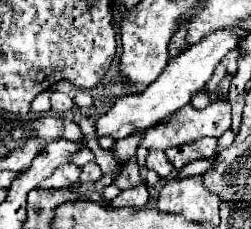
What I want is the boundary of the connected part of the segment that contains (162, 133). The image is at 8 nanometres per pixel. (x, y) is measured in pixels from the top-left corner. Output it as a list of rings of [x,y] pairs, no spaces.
[[[214,102],[214,104],[206,106],[204,110],[194,110],[190,104],[186,104],[180,112],[174,114],[174,118],[168,124],[156,124],[156,126],[150,126],[148,130],[144,130],[144,138],[138,148],[138,164],[144,166],[144,158],[150,150],[166,150],[170,146],[190,144],[204,136],[220,138],[228,128],[230,128],[230,104],[228,102]]]

